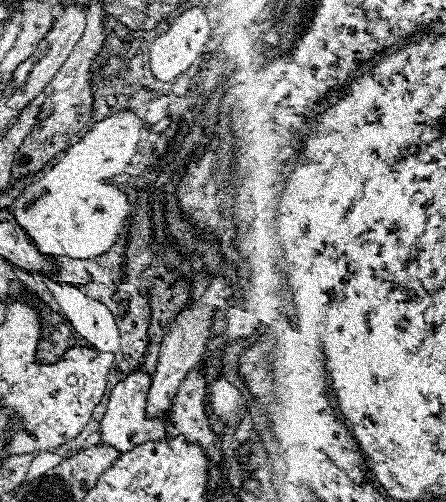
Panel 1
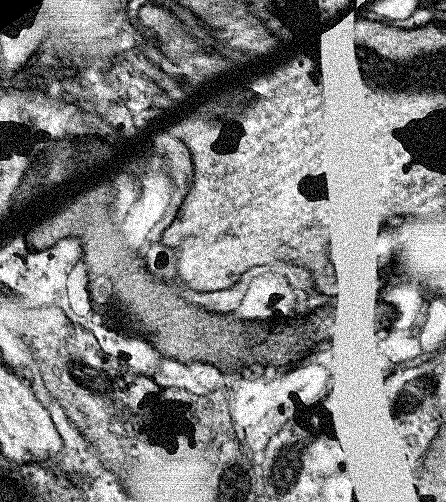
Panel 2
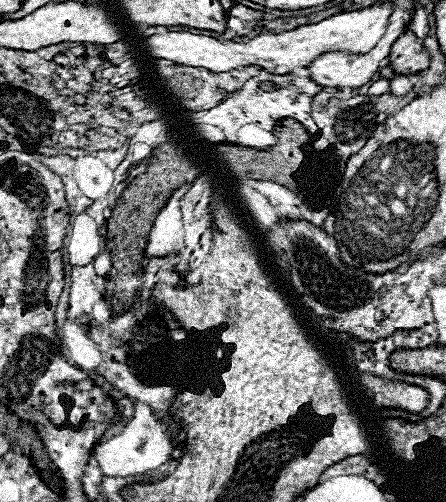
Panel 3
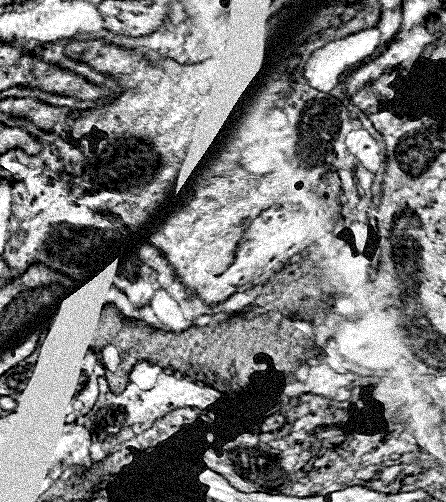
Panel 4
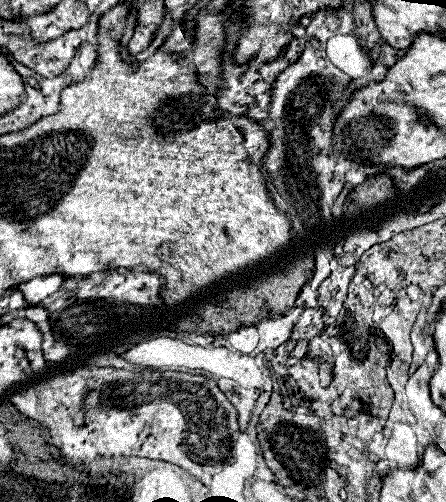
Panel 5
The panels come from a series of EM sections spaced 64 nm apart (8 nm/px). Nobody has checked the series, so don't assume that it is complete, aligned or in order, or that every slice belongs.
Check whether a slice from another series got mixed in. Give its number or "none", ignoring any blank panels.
1

